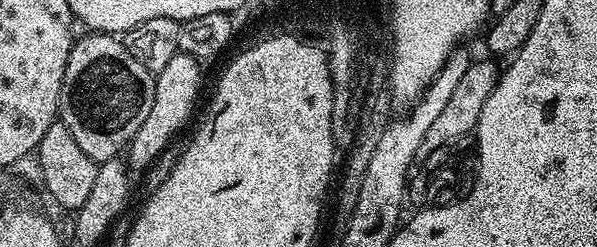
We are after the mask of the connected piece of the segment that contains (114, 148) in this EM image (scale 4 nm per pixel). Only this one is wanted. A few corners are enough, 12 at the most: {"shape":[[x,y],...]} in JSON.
{"shape":[[108,33],[73,42],[58,117],[112,161],[140,131],[150,73]]}

